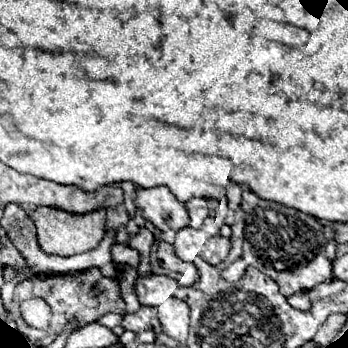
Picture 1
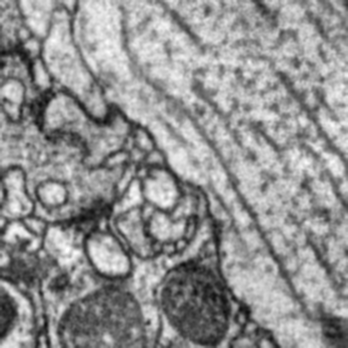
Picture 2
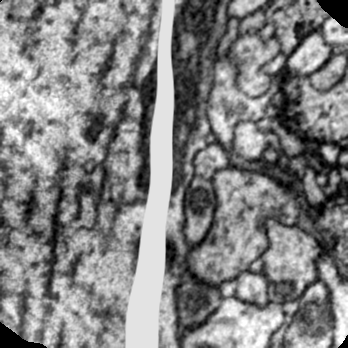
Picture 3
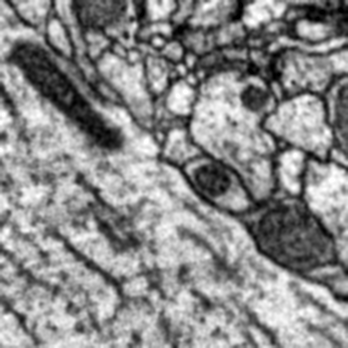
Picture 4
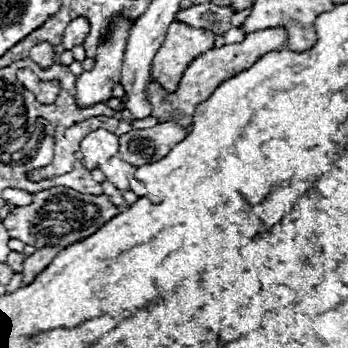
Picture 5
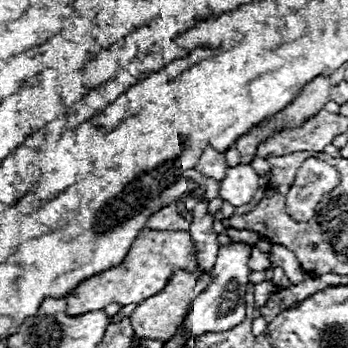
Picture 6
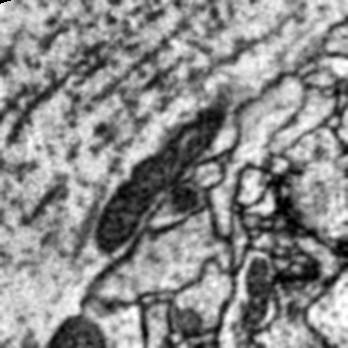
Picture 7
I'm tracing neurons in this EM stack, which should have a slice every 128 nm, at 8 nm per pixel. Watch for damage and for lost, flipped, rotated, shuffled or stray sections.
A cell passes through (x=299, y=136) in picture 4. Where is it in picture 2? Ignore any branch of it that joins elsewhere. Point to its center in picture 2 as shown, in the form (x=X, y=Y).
(x=62, y=113)

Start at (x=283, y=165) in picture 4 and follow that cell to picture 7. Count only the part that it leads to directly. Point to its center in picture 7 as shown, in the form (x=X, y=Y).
(x=157, y=326)

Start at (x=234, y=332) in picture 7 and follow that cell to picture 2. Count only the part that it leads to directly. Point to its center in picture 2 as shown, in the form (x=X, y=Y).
(x=106, y=255)

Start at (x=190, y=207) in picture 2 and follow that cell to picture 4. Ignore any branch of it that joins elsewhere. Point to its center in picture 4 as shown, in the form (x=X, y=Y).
(x=176, y=149)

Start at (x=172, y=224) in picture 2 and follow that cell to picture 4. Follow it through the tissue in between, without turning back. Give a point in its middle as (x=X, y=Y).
(x=179, y=98)

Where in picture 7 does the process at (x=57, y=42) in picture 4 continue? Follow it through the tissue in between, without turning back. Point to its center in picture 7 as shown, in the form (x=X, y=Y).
(x=342, y=66)

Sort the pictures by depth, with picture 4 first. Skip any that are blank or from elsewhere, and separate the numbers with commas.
4, 3, 7, 6, 5, 1, 2

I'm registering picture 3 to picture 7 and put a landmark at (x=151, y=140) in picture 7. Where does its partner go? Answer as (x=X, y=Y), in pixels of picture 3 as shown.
(x=122, y=158)

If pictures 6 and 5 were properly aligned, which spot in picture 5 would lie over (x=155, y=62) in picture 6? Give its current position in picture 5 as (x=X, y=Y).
(x=208, y=302)

